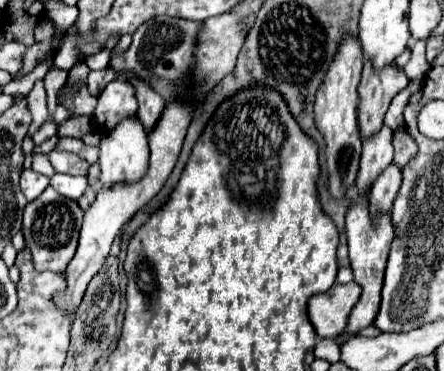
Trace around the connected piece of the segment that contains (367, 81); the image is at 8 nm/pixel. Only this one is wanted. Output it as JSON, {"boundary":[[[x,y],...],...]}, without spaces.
{"boundary":[[[367,61],[363,67],[363,79],[359,85],[359,107],[357,107],[357,125],[363,139],[377,135],[383,127],[383,117],[389,109],[391,99],[407,87],[409,79],[403,71],[393,65],[383,71],[375,71]]]}

